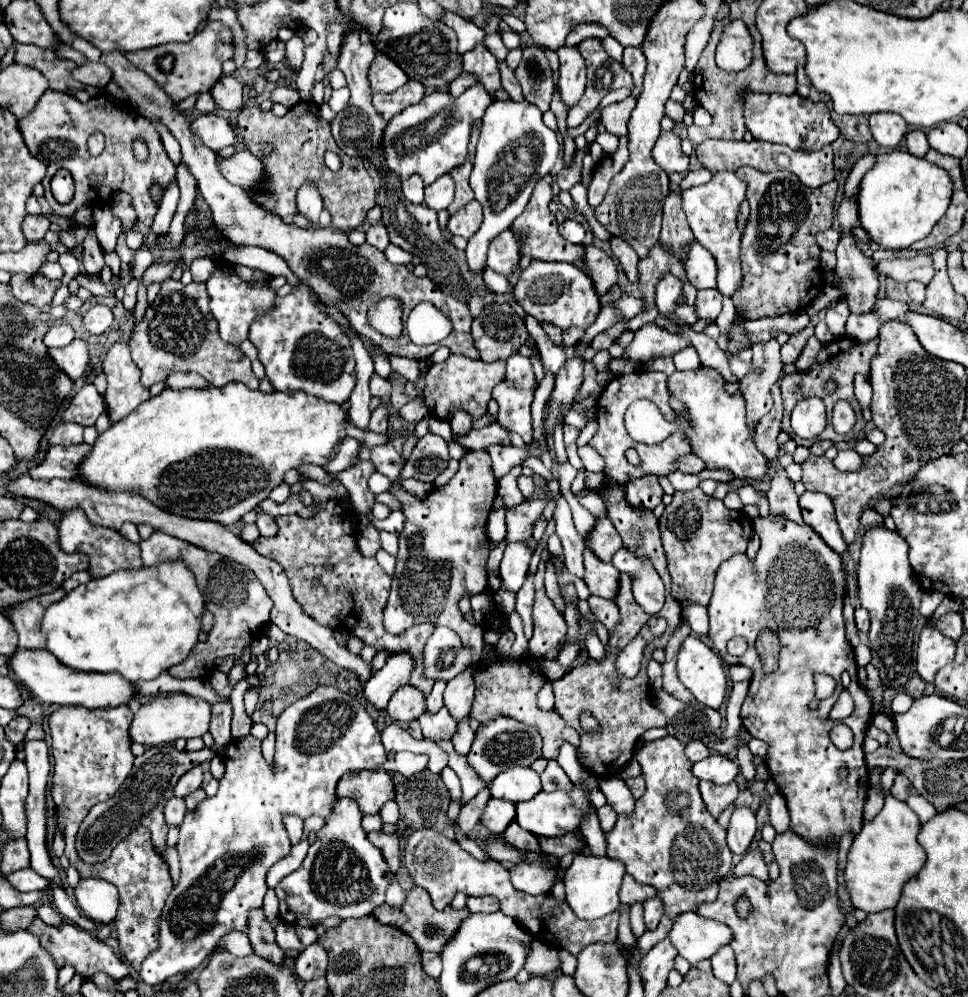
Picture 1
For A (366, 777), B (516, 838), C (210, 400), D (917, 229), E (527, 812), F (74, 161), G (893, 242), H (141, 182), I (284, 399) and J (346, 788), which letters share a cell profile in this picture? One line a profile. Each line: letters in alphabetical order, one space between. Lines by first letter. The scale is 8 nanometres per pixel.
A J
B
C I
D G
E
F H

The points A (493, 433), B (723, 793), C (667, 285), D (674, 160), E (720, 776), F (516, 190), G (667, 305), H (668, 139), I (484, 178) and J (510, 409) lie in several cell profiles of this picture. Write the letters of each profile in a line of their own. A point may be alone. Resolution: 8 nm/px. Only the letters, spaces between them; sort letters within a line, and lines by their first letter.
A
B
C G
D H
E
F I
J

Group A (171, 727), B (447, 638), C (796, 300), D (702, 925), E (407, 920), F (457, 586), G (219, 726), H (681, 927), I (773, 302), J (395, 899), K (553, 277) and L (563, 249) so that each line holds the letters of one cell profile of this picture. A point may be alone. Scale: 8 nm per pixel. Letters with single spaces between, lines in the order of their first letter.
A
B
C I
D H
E
F
G
J
K
L

